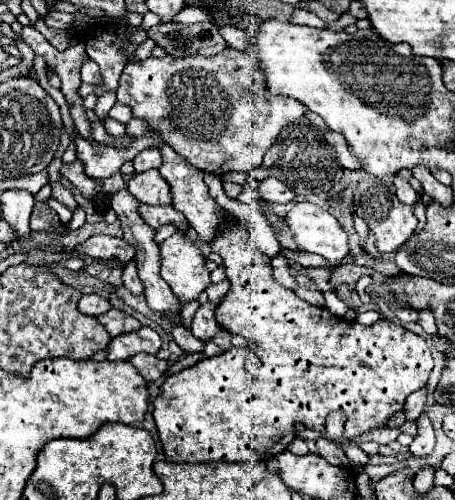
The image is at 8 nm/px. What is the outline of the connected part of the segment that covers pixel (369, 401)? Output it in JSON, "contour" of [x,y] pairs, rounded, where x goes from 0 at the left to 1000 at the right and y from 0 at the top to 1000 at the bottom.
{"contour":[[[501,426],[492,458],[484,458],[457,490],[470,506],[488,510],[492,542],[505,562],[501,590],[475,614],[475,642],[488,658],[558,682],[558,706],[576,718],[576,730],[563,734],[567,742],[558,746],[545,742],[547,696],[510,694],[488,710],[453,714],[360,762],[336,802],[334,830],[369,922],[585,922],[624,902],[651,874],[646,846],[664,846],[668,854],[708,866],[716,834],[730,822],[760,826],[760,878],[778,878],[800,862],[844,854],[862,826],[888,818],[888,802],[901,786],[936,774],[954,722],[923,670],[844,638],[813,654],[782,642],[774,646],[730,630],[716,614],[668,606],[668,598],[602,562],[593,514],[567,502],[549,482],[545,454],[519,430]]]}

